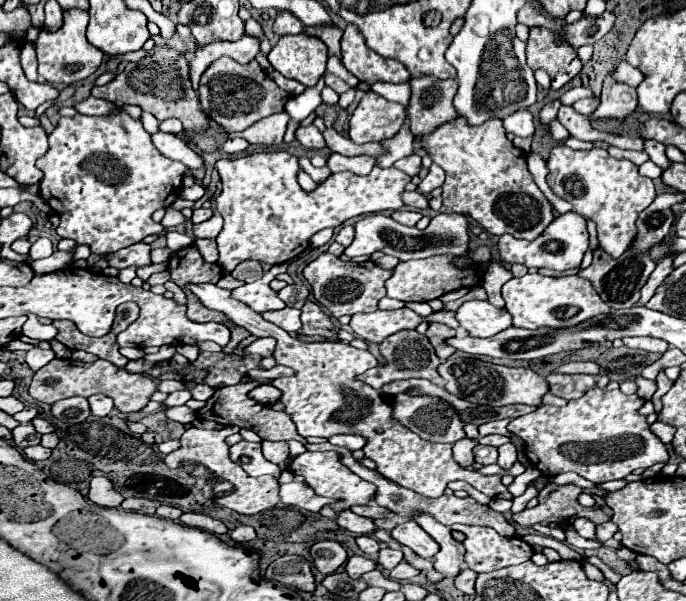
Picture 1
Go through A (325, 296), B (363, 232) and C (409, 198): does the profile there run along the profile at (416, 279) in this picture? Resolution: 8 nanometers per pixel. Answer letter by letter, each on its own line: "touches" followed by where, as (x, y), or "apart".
A: touches (385, 281)
B: touches (438, 255)
C: apart

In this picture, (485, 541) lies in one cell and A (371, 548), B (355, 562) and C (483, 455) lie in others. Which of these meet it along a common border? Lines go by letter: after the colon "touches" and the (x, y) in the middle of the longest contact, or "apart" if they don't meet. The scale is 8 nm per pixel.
A: apart
B: apart
C: apart

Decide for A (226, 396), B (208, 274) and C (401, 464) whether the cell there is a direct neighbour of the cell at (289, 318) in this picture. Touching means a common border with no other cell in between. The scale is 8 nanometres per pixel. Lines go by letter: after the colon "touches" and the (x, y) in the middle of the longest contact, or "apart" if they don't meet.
A: apart
B: apart
C: touches (275, 324)

